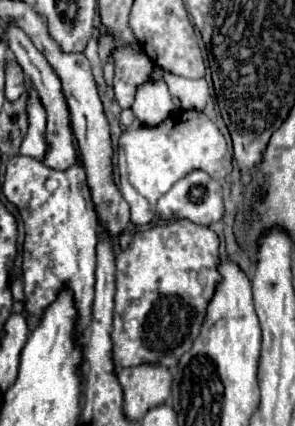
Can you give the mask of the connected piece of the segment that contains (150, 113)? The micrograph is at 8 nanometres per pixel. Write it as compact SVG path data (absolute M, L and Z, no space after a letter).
M154 69L152 81L142 85L136 93L136 101L132 105L134 117L142 125L160 125L170 113L178 113L178 107L172 101L172 95L168 91L168 85L162 79L162 69Z

